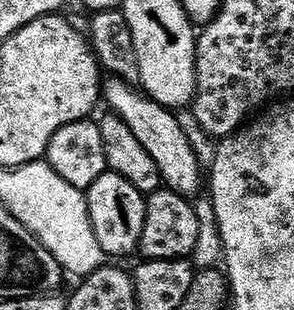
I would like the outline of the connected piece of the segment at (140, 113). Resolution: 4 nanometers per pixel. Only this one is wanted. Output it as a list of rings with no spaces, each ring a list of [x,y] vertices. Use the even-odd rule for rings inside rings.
[[[110,77],[104,83],[103,98],[106,103],[109,101],[108,109],[118,118],[122,118],[127,128],[131,128],[131,132],[135,132],[135,140],[139,140],[139,144],[147,148],[147,156],[155,160],[161,173],[161,181],[168,189],[186,196],[193,196],[200,186],[202,189],[203,178],[201,182],[201,166],[197,163],[197,154],[193,151],[193,146],[174,111],[166,110],[140,89],[115,77]]]

